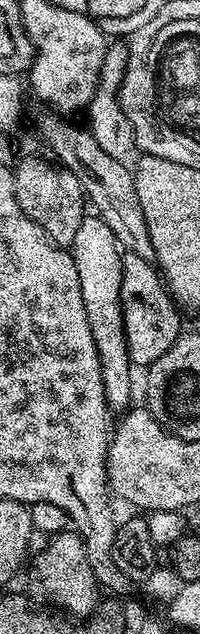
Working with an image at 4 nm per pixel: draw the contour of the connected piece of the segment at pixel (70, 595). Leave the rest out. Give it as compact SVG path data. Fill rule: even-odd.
M68 530L54 533L49 546L34 556L30 564L26 569L27 580L31 583L30 595L36 601L52 609L62 610L72 618L86 618L100 607L101 589L93 574L93 566L89 566L89 554L85 554L85 546L78 532Z

